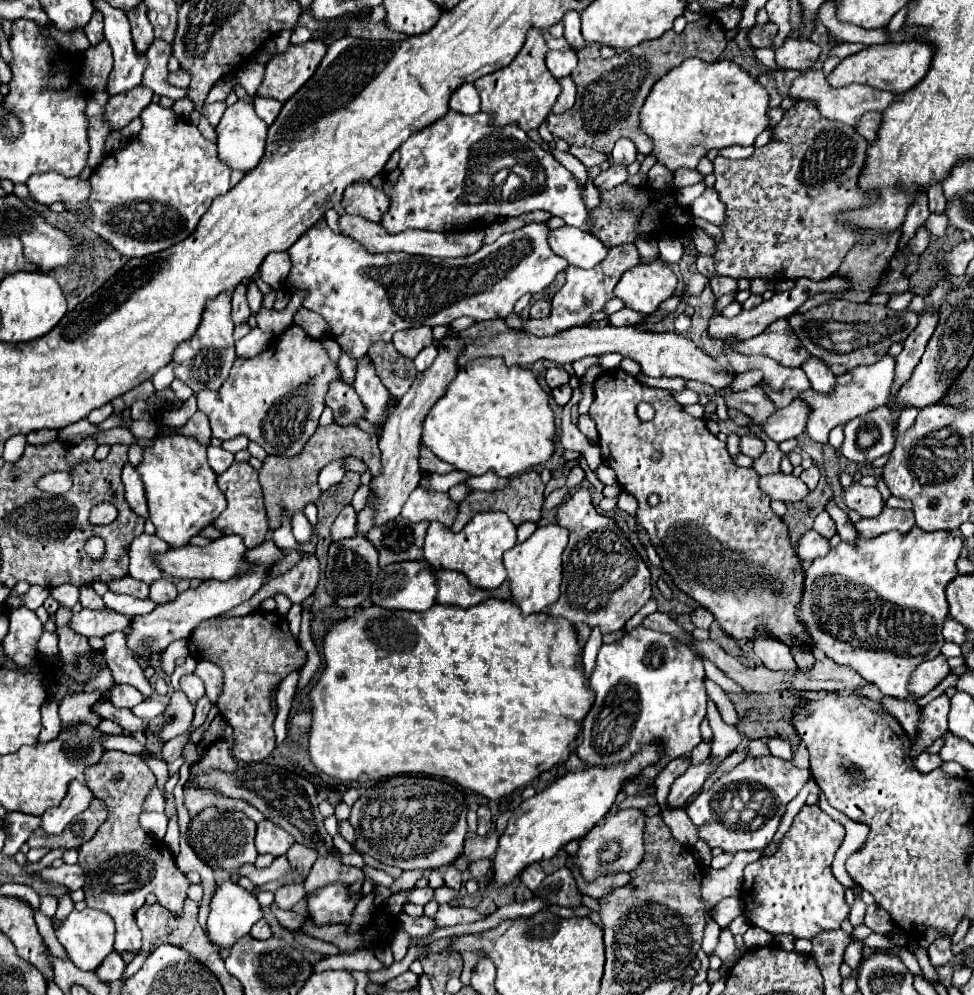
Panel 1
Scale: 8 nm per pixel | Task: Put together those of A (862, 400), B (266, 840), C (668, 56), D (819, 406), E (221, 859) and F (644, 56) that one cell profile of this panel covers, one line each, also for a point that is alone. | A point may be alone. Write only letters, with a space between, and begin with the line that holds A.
A D
B
C F
E

